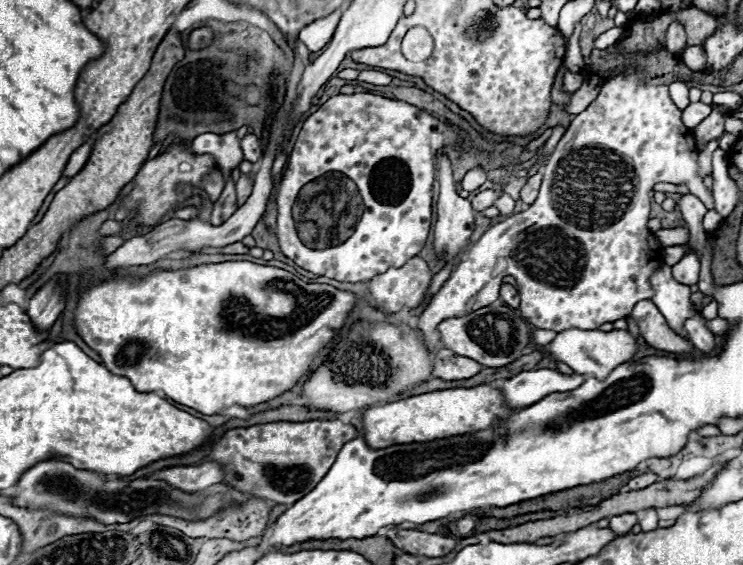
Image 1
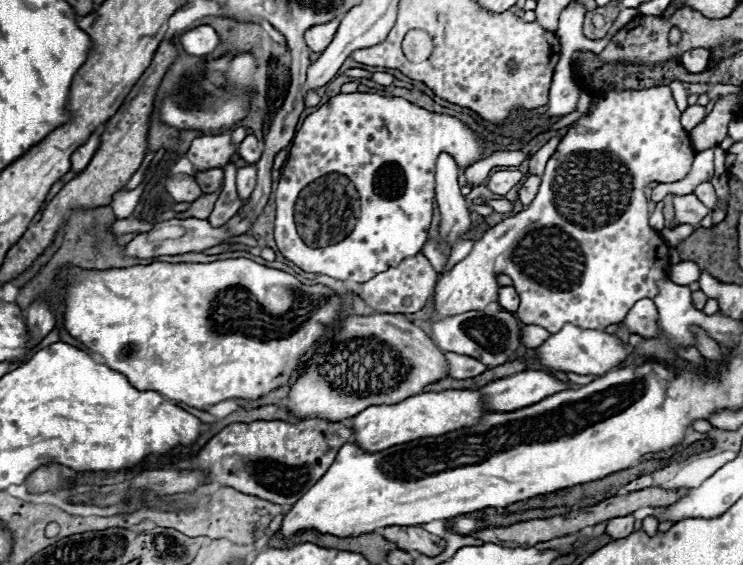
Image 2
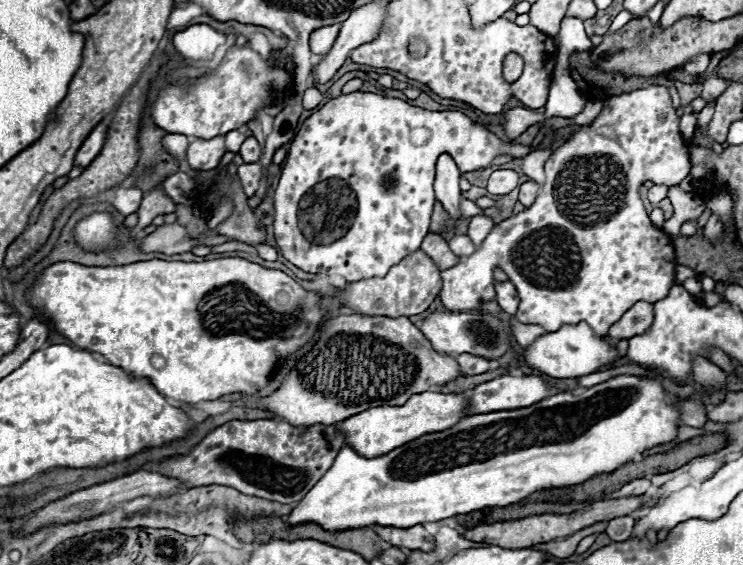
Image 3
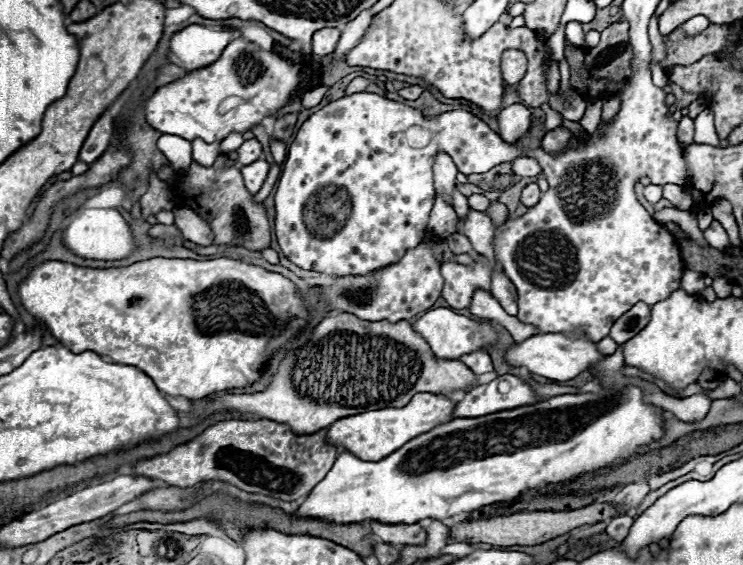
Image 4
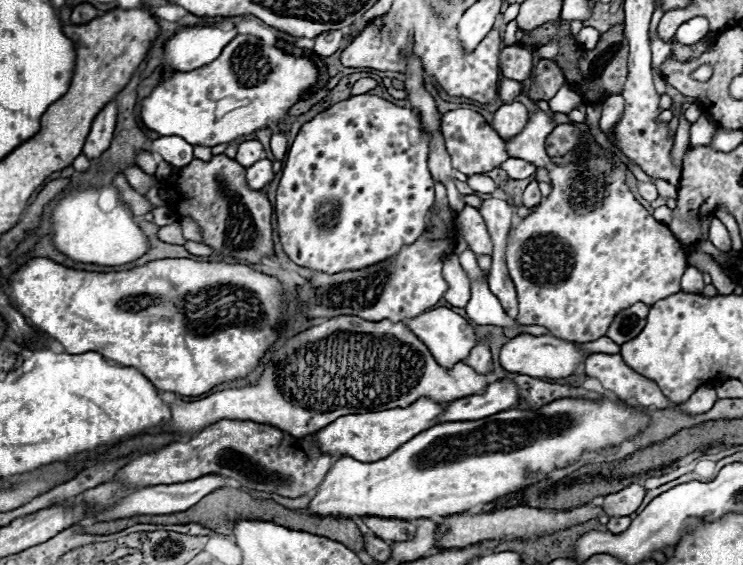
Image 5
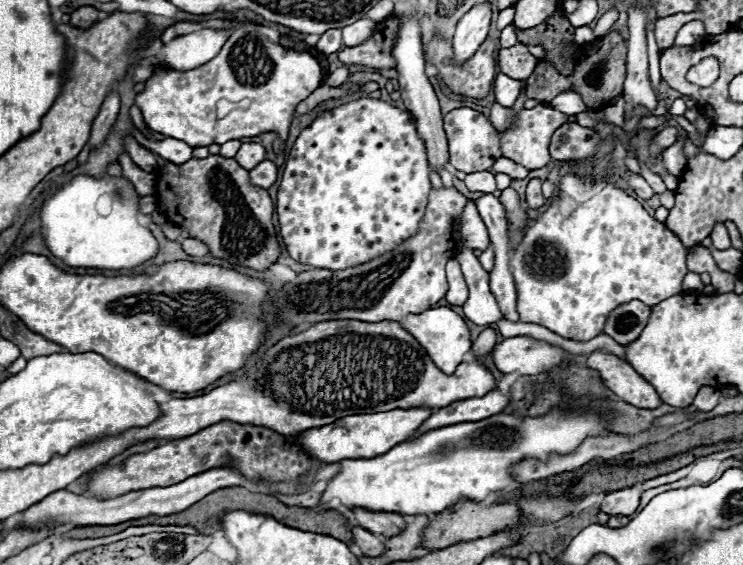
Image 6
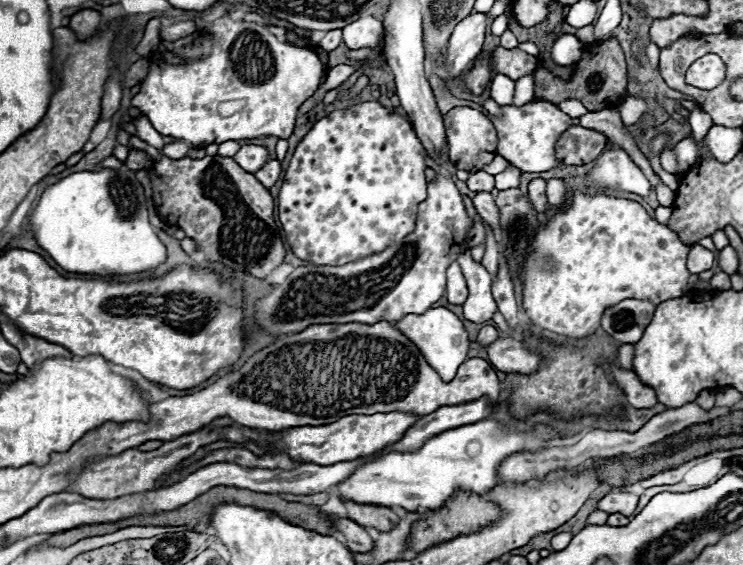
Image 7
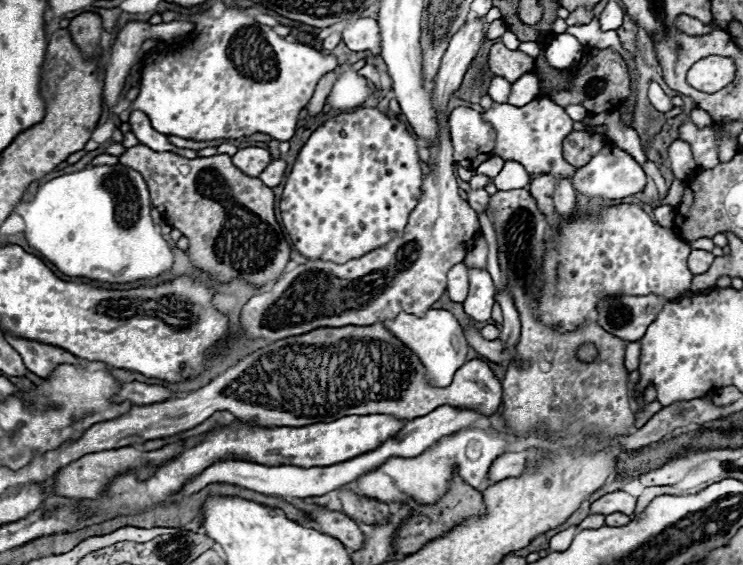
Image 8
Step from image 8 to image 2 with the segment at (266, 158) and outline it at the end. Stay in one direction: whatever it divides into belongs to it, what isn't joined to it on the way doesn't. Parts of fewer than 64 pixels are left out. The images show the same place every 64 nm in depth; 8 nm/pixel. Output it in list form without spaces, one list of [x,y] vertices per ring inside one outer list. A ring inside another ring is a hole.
[[[246,136],[244,142],[240,144],[238,154],[240,154],[240,158],[244,158],[248,164],[254,164],[254,162],[258,162],[258,158],[262,156],[262,144],[260,144],[254,136]]]

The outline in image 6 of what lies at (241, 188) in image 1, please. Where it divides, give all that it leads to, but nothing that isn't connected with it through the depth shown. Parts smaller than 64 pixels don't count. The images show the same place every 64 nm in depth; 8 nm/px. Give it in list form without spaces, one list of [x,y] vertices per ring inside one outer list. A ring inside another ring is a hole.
[[[264,160],[254,170],[250,170],[250,180],[260,188],[270,188],[276,182],[276,174],[278,174],[276,164],[270,160]]]

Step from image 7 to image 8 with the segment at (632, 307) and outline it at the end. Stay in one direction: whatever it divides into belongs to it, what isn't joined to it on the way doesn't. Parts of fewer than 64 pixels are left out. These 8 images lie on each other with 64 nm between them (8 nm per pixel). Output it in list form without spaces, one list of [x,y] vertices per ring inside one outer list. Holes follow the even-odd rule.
[[[656,294],[602,298],[596,308],[598,324],[626,342],[636,342],[668,302],[668,298]]]

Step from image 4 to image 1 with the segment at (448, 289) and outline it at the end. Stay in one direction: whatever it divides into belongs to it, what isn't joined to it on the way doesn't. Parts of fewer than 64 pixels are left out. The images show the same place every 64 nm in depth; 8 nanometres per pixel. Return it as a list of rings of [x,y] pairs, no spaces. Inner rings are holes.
[[[627,73],[608,77],[598,98],[584,112],[574,116],[556,150],[546,160],[540,194],[530,208],[490,226],[482,238],[470,246],[466,260],[462,258],[450,278],[432,296],[418,320],[418,328],[430,350],[436,350],[440,340],[436,322],[454,318],[456,314],[470,314],[472,310],[492,304],[498,298],[504,276],[516,280],[522,318],[532,326],[544,326],[544,330],[556,332],[568,326],[596,330],[606,322],[626,318],[636,302],[654,296],[650,276],[664,264],[664,248],[648,230],[648,192],[656,182],[686,182],[690,194],[698,196],[710,210],[710,190],[704,186],[702,178],[696,176],[698,150],[690,130],[682,124],[682,110],[672,102],[668,86],[644,86],[638,78]]]

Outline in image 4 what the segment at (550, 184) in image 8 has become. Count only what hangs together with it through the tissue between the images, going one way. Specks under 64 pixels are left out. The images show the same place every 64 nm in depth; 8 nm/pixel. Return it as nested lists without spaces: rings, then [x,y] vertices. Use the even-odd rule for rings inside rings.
[[[528,184],[528,186],[522,190],[520,202],[522,202],[524,206],[532,208],[538,200],[540,200],[540,190],[538,190],[538,184]]]

